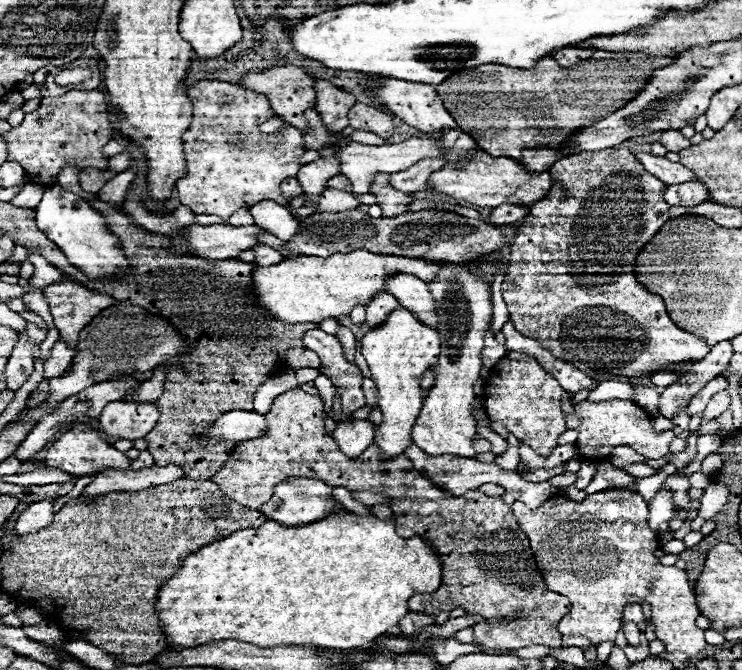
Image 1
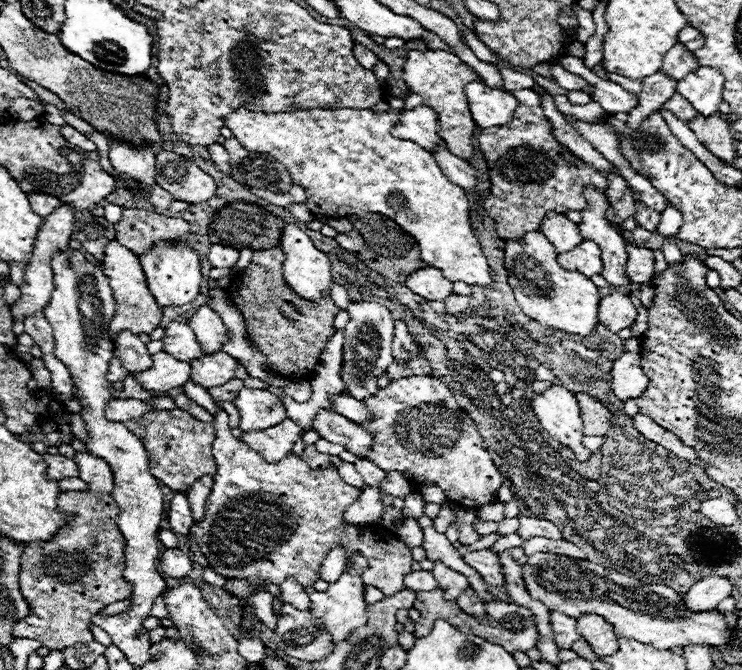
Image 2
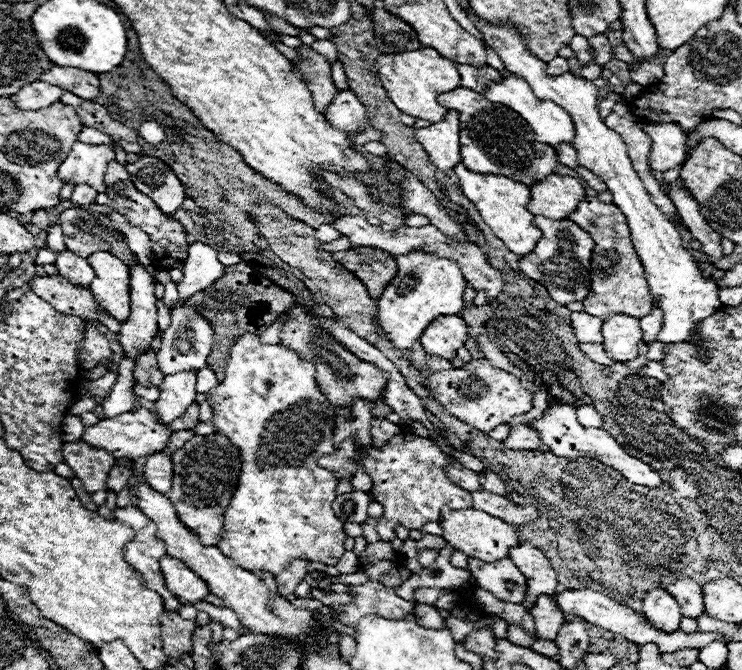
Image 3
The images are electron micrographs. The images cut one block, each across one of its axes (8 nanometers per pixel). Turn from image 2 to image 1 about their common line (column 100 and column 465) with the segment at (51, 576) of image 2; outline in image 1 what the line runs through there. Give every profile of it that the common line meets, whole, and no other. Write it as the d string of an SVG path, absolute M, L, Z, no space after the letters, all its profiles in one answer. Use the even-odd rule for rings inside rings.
M300 388L288 390L280 394L270 412L266 414L268 420L268 432L256 440L246 440L236 446L236 450L230 454L228 462L220 472L216 472L210 480L220 486L220 490L240 502L246 508L260 510L264 502L270 500L274 486L280 484L282 480L290 476L306 476L306 478L318 478L324 480L328 486L336 488L348 488L348 490L370 490L370 492L384 492L392 496L390 505L394 518L396 518L396 532L400 536L422 536L436 552L442 564L442 584L436 592L432 594L416 594L410 598L408 606L412 612L422 612L422 614L440 614L440 612L450 612L454 608L464 608L468 614L480 614L484 620L490 620L490 626L476 626L474 628L474 638L488 646L488 648L524 648L524 646L550 646L550 648L560 648L562 646L562 634L558 632L558 622L566 612L570 610L570 600L566 596L560 596L556 592L550 592L544 584L544 578L540 570L536 568L534 556L530 552L530 544L526 534L520 530L518 522L514 520L512 508L504 504L502 498L496 496L486 496L478 490L470 490L460 498L446 496L444 490L434 488L420 472L416 476L416 470L412 462L402 454L394 460L380 460L378 458L378 448L372 444L362 456L356 460L344 456L338 452L338 446L334 440L328 436L324 430L324 410L322 410L322 400L316 394L306 394ZM514 616L510 622L500 624L500 618Z

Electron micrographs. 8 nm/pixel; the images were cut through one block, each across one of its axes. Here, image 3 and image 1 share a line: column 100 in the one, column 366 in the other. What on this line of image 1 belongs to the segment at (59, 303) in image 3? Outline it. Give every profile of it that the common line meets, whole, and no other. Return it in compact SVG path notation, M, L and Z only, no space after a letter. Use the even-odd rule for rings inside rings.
M380 292L376 294L370 304L366 306L366 322L368 326L374 326L374 324L380 324L382 320L386 320L386 316L390 316L390 312L394 312L394 308L398 308L398 300L388 294L388 292Z

